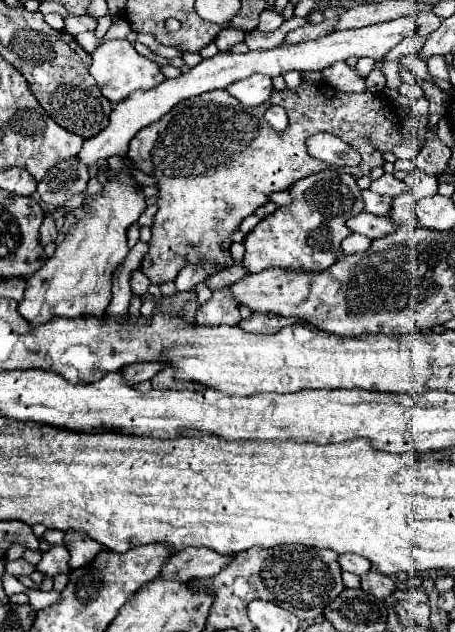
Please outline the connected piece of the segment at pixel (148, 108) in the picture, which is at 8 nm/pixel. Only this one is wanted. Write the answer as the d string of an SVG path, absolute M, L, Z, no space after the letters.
M398 17L394 21L386 21L386 23L376 23L376 25L368 25L368 27L360 27L360 29L350 29L350 31L334 31L328 37L316 39L316 41L306 41L306 43L298 43L292 47L274 47L268 51L248 51L244 55L236 55L236 53L216 53L210 59L202 59L194 69L190 69L188 73L176 77L176 79L166 79L160 85L152 87L152 89L138 89L134 93L130 93L130 97L126 97L124 101L120 101L112 115L110 115L110 125L100 131L96 137L86 139L82 151L78 153L80 161L90 165L98 165L112 157L112 155L126 155L128 143L132 141L132 137L148 127L150 123L158 121L164 113L168 113L172 107L176 107L180 101L186 101L190 97L202 95L206 91L212 89L226 89L230 83L240 81L244 77L250 77L254 73L262 73L268 77L276 77L282 75L286 71L322 71L326 65L332 65L336 61L346 61L348 57L370 57L376 63L384 61L384 55L404 37L412 35L418 31L418 23L414 17Z

